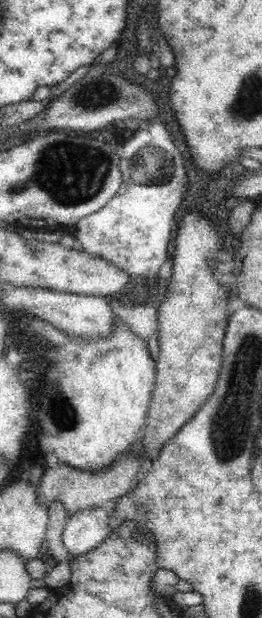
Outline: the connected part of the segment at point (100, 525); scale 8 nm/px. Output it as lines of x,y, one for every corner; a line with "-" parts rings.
93,508
73,514
62,535
63,544
71,556
80,556
111,541
107,508

